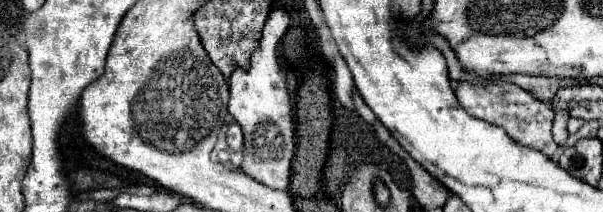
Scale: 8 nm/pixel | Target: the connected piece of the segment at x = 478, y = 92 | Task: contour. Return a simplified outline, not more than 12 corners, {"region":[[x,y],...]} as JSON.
{"region":[[458,82],[460,106],[548,156],[554,110],[516,84]]}

